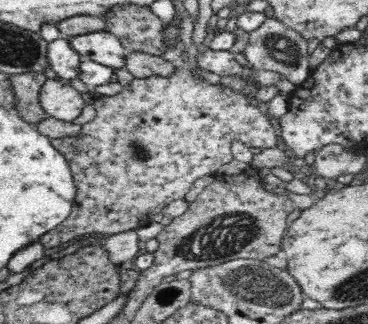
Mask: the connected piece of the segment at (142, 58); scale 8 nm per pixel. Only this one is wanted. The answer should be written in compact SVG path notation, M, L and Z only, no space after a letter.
M131 52L126 57L126 66L124 67L132 73L135 78L144 78L149 76L167 76L173 75L177 67L172 61L165 60L162 56L149 55L143 52Z

